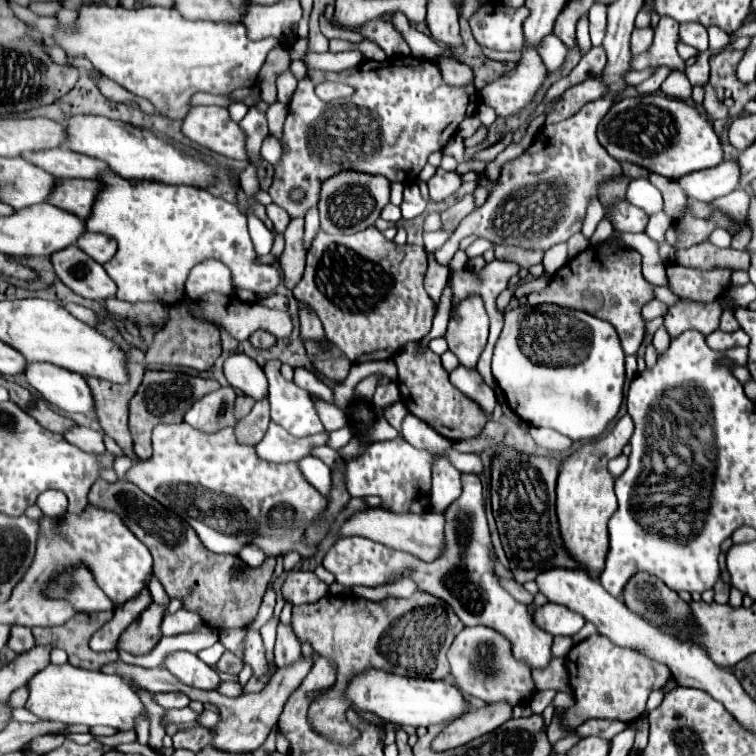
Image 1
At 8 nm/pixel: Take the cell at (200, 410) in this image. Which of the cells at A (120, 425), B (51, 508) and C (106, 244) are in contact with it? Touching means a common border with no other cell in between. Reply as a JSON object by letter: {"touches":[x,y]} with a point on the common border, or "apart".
{"A":"apart","B":"apart","C":"apart"}

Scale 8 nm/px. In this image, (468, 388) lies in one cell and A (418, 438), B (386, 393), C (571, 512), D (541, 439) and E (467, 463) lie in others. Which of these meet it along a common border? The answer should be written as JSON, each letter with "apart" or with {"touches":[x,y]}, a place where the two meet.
{"A":"apart","B":"apart","C":"apart","D":"apart","E":"apart"}

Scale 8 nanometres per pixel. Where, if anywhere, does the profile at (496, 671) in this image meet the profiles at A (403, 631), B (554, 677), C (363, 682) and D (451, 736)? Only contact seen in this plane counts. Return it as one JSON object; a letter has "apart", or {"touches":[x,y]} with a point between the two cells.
{"A":{"touches":[447,652]},"B":{"touches":[533,679]},"C":{"touches":[454,685]},"D":{"touches":[501,702]}}

